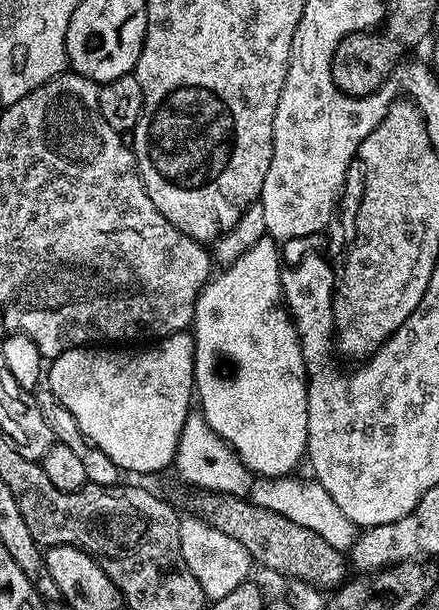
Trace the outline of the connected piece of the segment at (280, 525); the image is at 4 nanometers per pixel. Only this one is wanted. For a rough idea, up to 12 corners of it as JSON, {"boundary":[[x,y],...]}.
{"boundary":[[201,492],[192,513],[285,580],[337,588],[346,555],[245,498]]}

